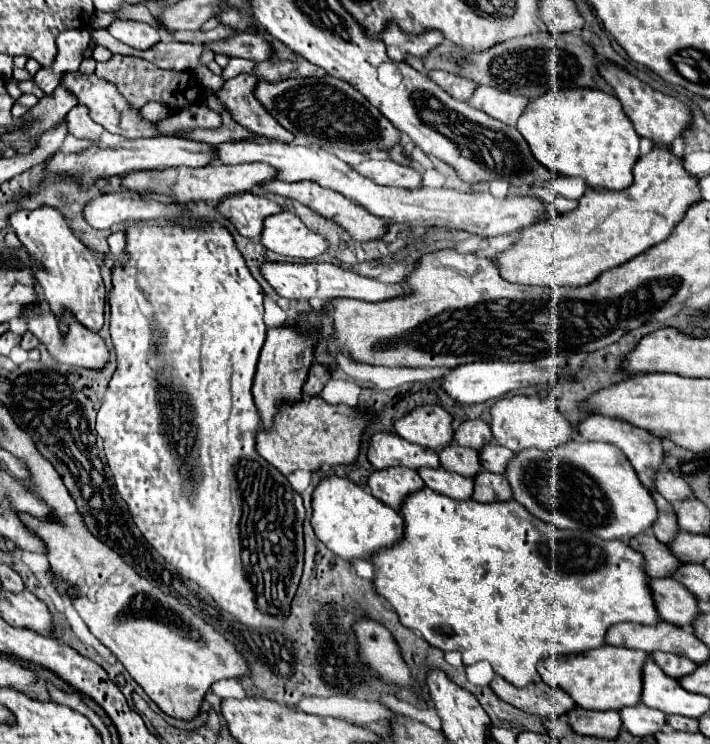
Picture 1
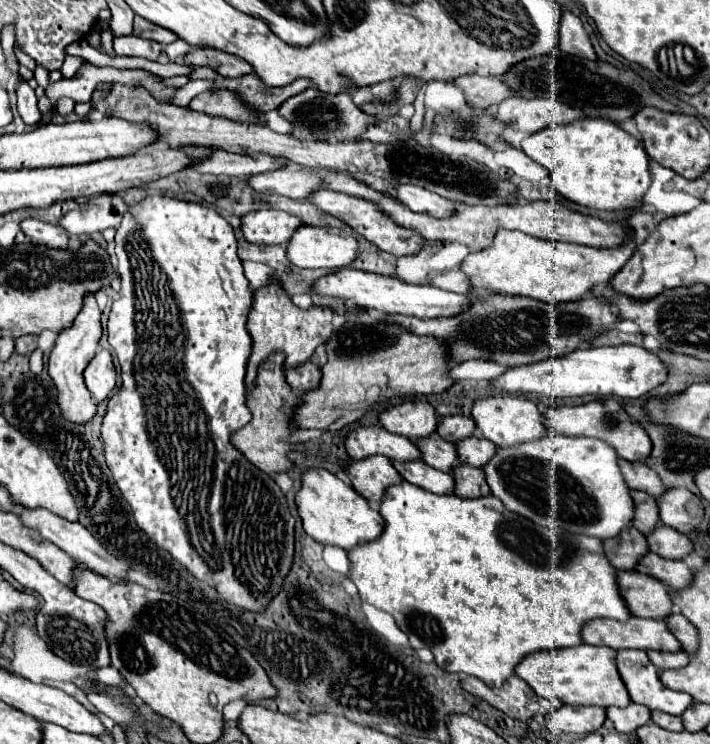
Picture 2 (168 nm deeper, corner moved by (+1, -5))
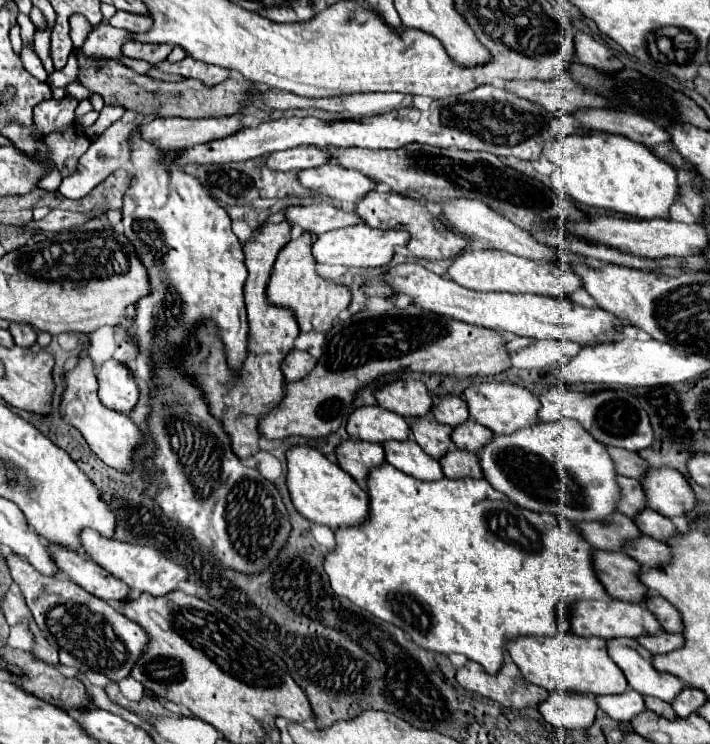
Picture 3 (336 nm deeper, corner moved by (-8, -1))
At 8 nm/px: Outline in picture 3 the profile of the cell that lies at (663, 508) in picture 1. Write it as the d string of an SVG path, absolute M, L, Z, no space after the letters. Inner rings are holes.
M618 476L616 482L620 486L620 500L616 504L616 510L630 518L636 516L646 506L642 484L636 482L634 478L626 478L626 476Z

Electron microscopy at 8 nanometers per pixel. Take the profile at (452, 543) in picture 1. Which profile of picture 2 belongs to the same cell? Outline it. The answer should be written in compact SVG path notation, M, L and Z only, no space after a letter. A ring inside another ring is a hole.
M403 482L403 484L387 490L379 512L385 518L387 526L385 526L381 538L349 550L349 558L353 562L349 578L355 582L363 602L369 602L375 608L379 608L379 610L383 610L383 612L387 612L395 618L397 626L409 636L411 648L415 648L415 650L417 648L429 648L435 654L435 662L449 672L475 676L475 678L481 678L483 682L487 682L487 686L499 688L507 682L507 678L511 678L515 674L515 666L525 656L529 656L533 652L539 652L539 650L557 650L557 648L571 648L571 646L583 644L581 630L587 622L591 622L595 618L611 618L611 620L625 622L633 616L627 602L623 600L623 596L619 592L617 568L607 560L605 550L603 550L603 542L599 542L599 538L587 538L583 534L551 532L543 526L535 526L531 520L527 520L527 518L523 518L515 512L509 512L499 502L499 498L495 498L495 496L465 498L465 500L455 496L455 494L435 496L433 492L423 492L421 488L417 488L409 482Z

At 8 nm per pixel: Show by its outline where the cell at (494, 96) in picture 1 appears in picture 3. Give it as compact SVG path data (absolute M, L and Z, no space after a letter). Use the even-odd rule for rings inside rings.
M600 108L600 110L580 110L580 114L574 114L588 126L590 130L608 132L608 134L622 134L634 142L640 142L648 148L654 148L656 144L670 142L670 134L656 126L652 120L640 116L640 114L628 114L612 108Z

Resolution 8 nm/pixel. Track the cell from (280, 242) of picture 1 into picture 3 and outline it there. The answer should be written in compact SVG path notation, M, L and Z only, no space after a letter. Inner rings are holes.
M368 224L348 226L330 230L320 234L312 244L312 254L320 264L340 264L340 266L356 266L356 268L384 268L394 258L396 246L406 246L410 234L404 230L374 230Z

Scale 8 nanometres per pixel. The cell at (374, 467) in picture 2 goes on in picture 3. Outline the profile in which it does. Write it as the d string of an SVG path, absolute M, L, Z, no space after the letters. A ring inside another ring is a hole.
M348 438L336 448L336 460L344 472L348 472L360 486L364 486L368 470L384 462L384 452L380 444Z

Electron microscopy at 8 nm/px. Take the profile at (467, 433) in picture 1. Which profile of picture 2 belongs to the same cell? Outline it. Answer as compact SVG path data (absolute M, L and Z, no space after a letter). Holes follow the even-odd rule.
M445 416L441 420L443 422L439 422L437 426L437 434L447 442L457 444L459 440L465 440L475 434L475 422L467 416Z

